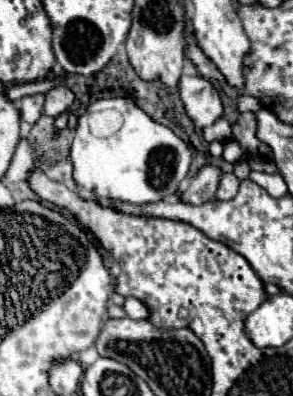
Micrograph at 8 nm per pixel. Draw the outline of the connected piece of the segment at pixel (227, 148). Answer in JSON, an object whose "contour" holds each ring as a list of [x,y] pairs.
{"contour":[[[235,140],[223,142],[223,160],[235,164],[241,156],[243,156],[243,150],[241,150],[241,146],[239,146]]]}

